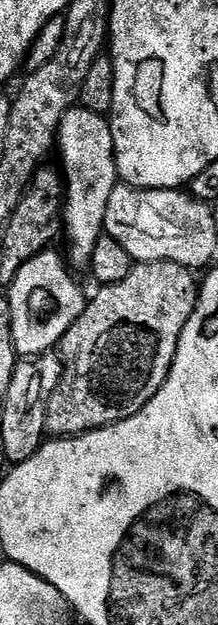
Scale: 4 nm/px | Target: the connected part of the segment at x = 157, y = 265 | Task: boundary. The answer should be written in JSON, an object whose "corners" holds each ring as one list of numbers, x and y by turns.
{"corners":[[139,262,119,284,100,287,98,294,86,301,79,320,71,324,59,343,61,365,68,368,69,374,61,372,65,382,59,380,47,404,46,435,73,438,89,430,114,426,138,414,156,396,167,380,181,333,197,303,199,282,193,279,193,274,190,267,174,262]]}

